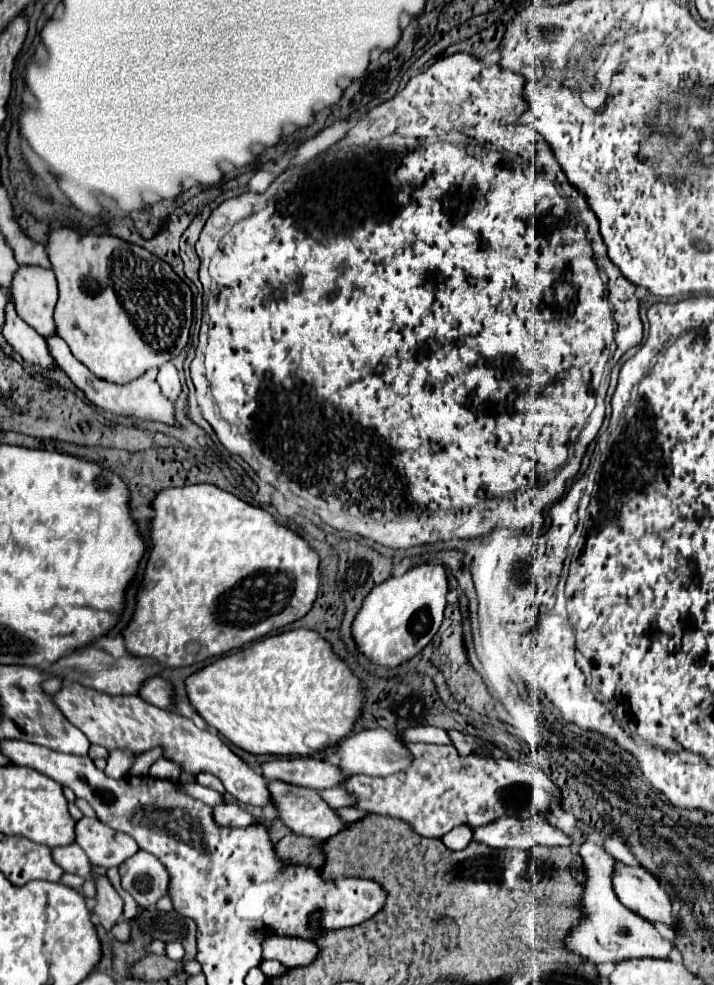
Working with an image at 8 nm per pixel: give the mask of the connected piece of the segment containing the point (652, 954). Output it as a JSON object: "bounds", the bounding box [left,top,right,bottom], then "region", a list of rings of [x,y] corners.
{"bounds":[566,842,672,964],"region":[[[584,842],[578,854],[582,856],[586,866],[586,884],[582,900],[586,916],[566,938],[568,950],[594,964],[618,964],[630,958],[670,958],[672,942],[664,938],[652,922],[644,922],[644,918],[632,914],[626,906],[618,902],[612,890],[614,856],[604,846],[594,842]]]}

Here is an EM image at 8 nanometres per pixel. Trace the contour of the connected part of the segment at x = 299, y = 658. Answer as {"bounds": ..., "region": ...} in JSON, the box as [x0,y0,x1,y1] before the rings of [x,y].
{"bounds":[186,628,366,756],"region":[[[308,628],[268,636],[254,646],[218,658],[186,680],[186,692],[200,716],[230,742],[252,754],[276,756],[314,756],[328,746],[340,744],[358,722],[366,700],[360,678],[334,654],[328,640]]]}

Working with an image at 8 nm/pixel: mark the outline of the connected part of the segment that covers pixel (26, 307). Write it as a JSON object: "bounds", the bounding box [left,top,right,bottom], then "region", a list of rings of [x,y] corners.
{"bounds":[10,266,58,336],"region":[[[18,266],[10,292],[16,302],[16,312],[24,322],[28,322],[40,336],[56,334],[52,314],[58,298],[58,288],[50,268]]]}

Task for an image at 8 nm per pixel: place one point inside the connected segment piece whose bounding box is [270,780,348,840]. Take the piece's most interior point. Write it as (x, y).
(302, 809)

